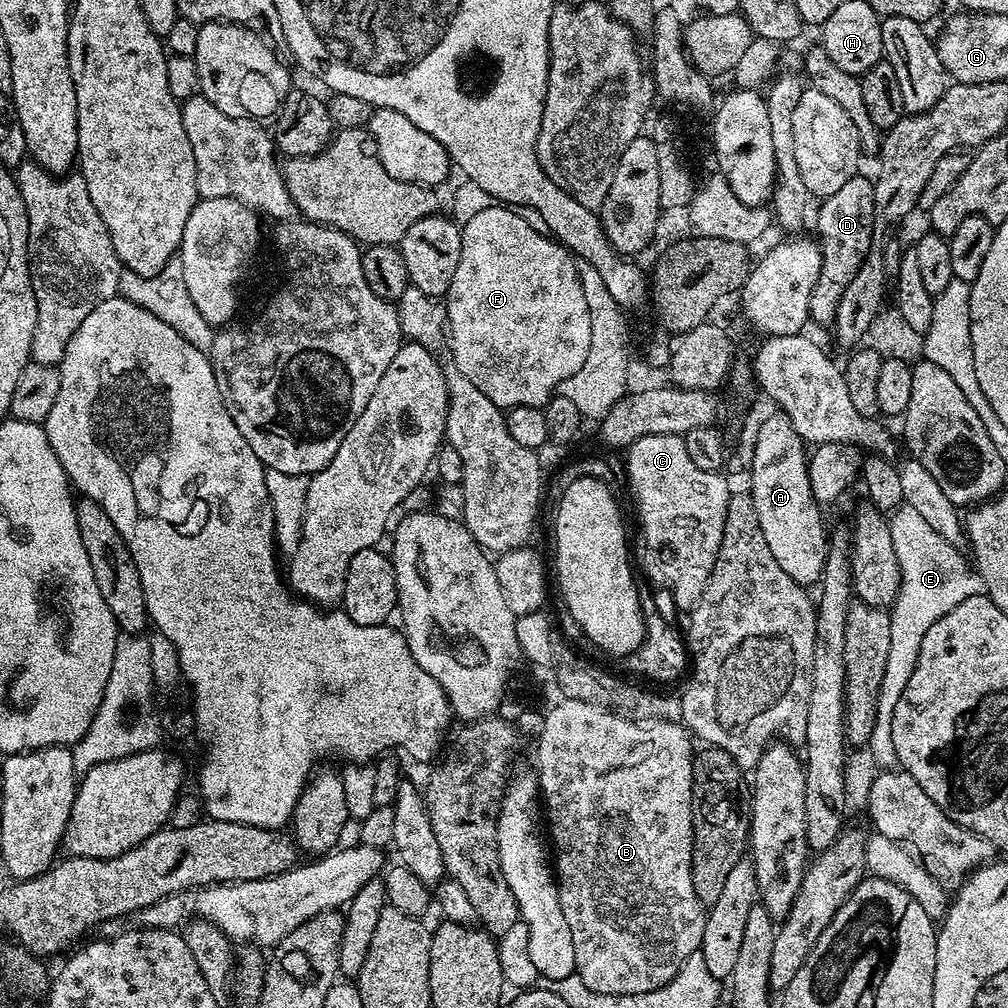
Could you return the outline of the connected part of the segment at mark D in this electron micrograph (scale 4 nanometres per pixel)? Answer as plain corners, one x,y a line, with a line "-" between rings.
857,174
845,182
834,194
823,197
819,201
820,209
815,209
816,232
820,253
822,254
822,270
818,274
818,282
814,286
814,294
810,294
811,323
831,325
836,318
838,302
850,286
850,278
858,274
866,254
872,249
872,227
876,225
876,207
874,206
875,183
864,174

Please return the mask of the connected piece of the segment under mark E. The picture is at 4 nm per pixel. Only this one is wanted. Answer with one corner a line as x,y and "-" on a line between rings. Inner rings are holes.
907,506
897,508
891,513
888,525
890,538
894,538
894,550
898,554
900,593
890,608
890,658
886,658
886,674
878,694
874,730
866,745
879,762
896,760
894,738
890,735
890,718
894,718
894,706
898,706
898,698
902,698
902,690
906,690
910,674
914,674
914,662
918,662
918,650
922,638
926,638
926,630
930,630
930,626
934,626
942,614
950,614
958,602
966,602
966,598
985,591
980,573
967,559
964,561
960,557
961,549
946,542
946,538
938,534
917,510

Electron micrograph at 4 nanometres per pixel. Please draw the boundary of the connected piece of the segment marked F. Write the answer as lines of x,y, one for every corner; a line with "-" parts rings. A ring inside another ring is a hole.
493,206
479,211
474,218
462,224
460,233
462,258
458,258
458,270
454,270
454,282
450,282
450,290
446,297
448,309
446,332
450,337
450,352
452,348
451,363
455,364
459,372
466,374
466,378
470,378
470,382
474,382
474,386
478,386
478,390
482,390
482,394
486,394
486,398
490,398
490,402
497,404
501,410
518,406
531,408
544,406
551,400
560,383
581,370
582,364
586,361
586,354
590,351
590,315
586,308
582,282
572,261
573,254
551,235
534,230
516,210
508,206

